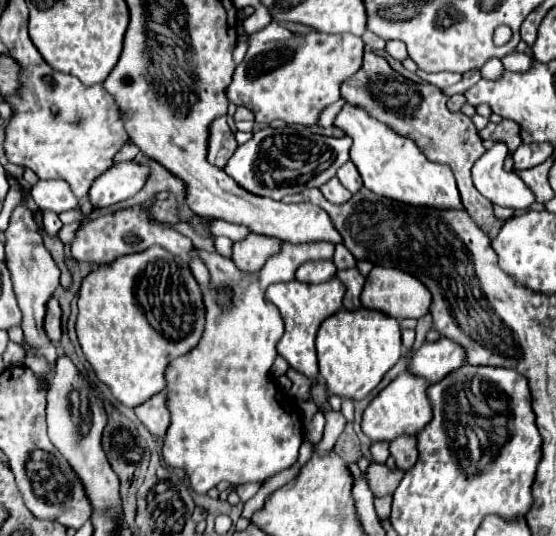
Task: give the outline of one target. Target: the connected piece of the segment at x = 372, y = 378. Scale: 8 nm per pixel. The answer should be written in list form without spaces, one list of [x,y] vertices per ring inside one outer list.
[[[369,308],[339,310],[319,326],[317,358],[319,376],[325,380],[331,394],[349,400],[363,400],[401,358],[399,322]]]

